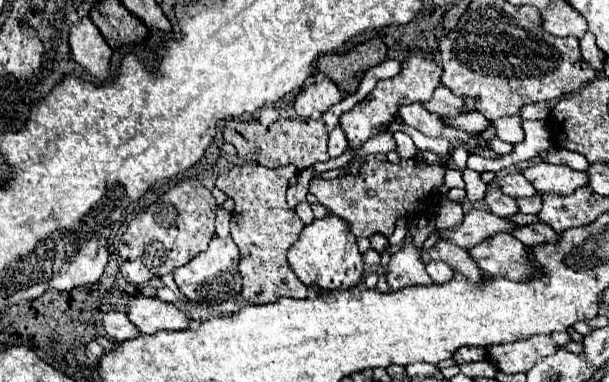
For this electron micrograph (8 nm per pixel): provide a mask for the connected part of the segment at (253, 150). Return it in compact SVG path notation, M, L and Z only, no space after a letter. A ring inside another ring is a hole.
M231 119L225 123L223 129L225 141L229 141L235 149L237 155L247 161L247 163L259 163L265 167L283 167L283 165L295 165L297 171L313 167L319 161L329 161L327 153L327 129L323 125L323 119L277 119L271 125L261 125L259 121L241 121L241 119Z

